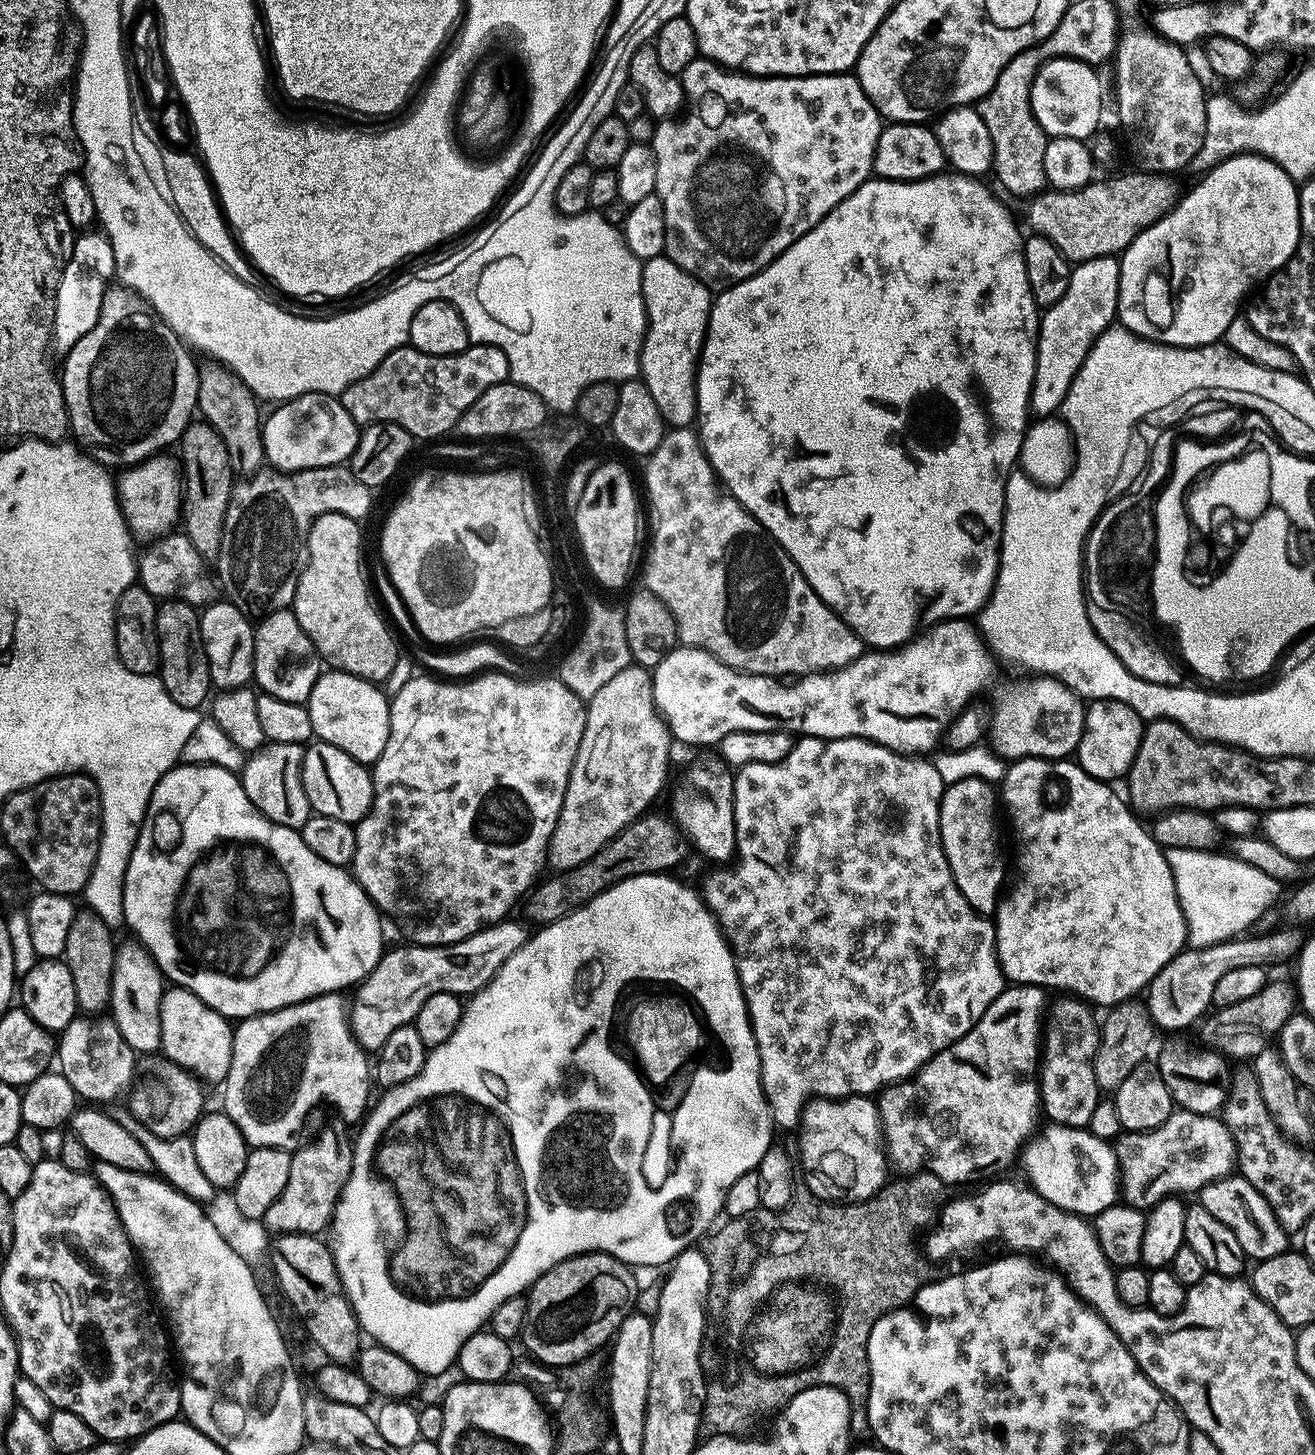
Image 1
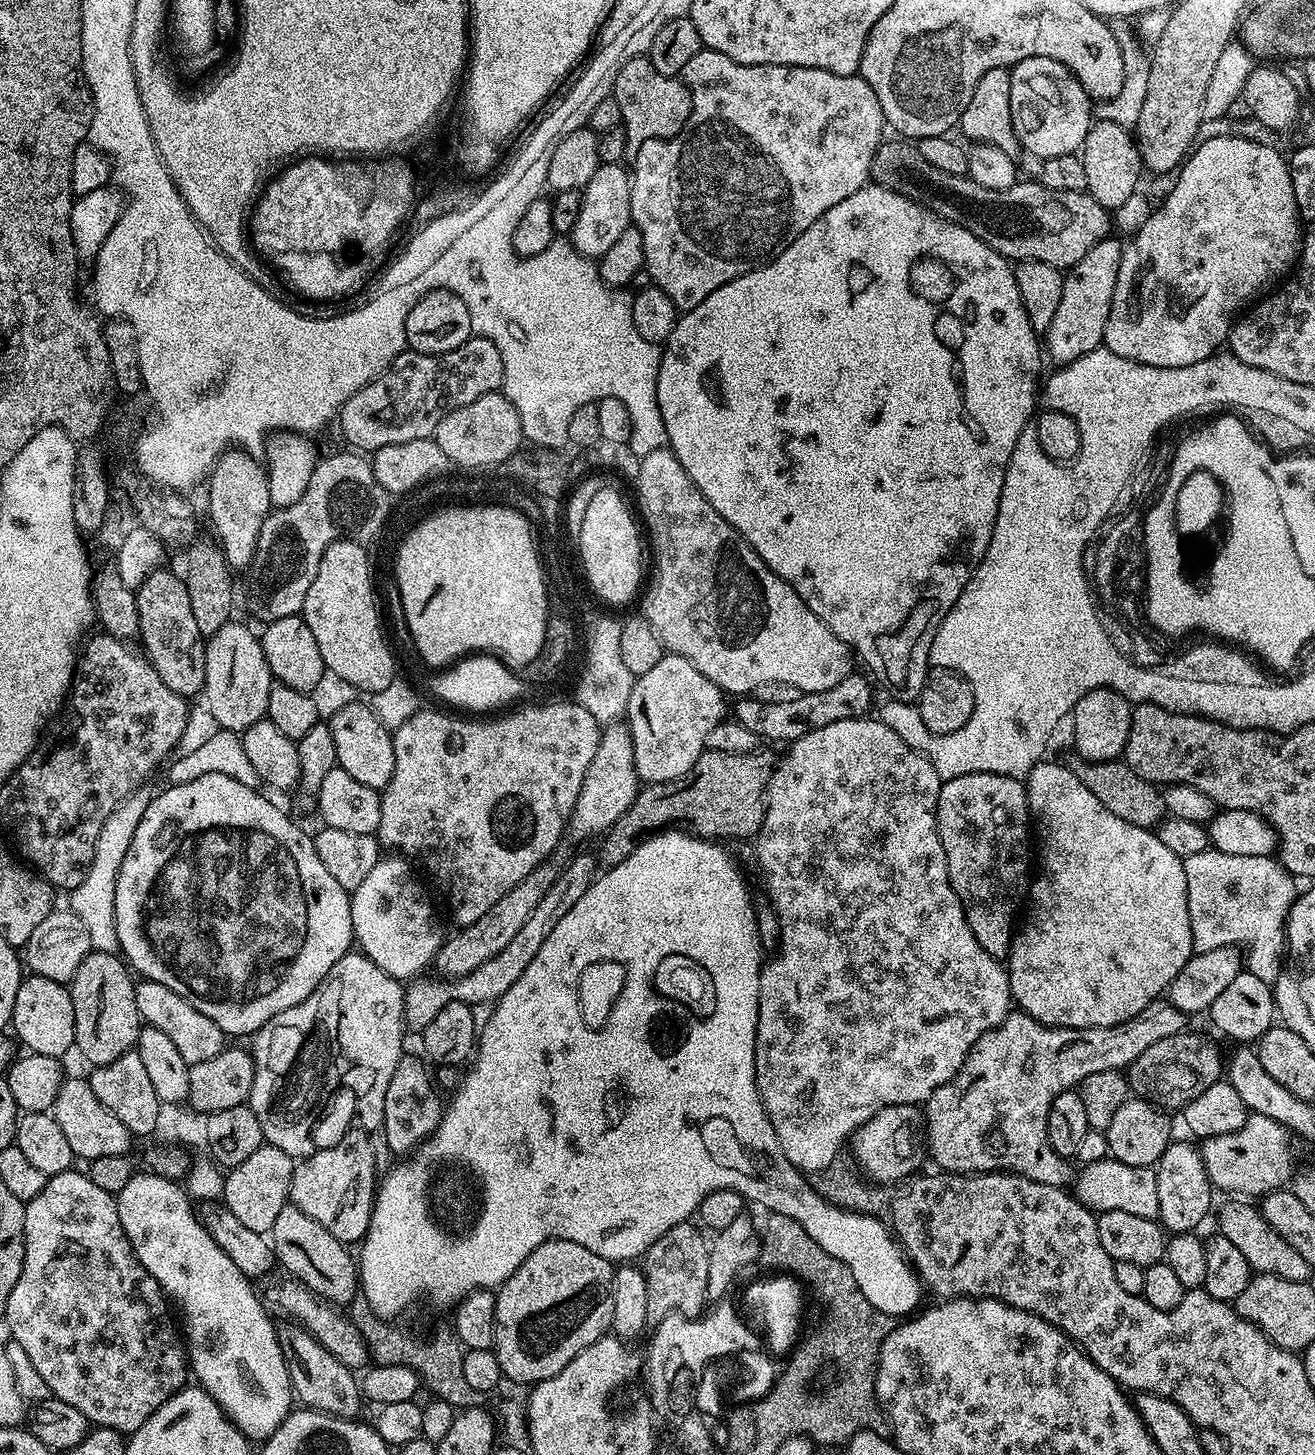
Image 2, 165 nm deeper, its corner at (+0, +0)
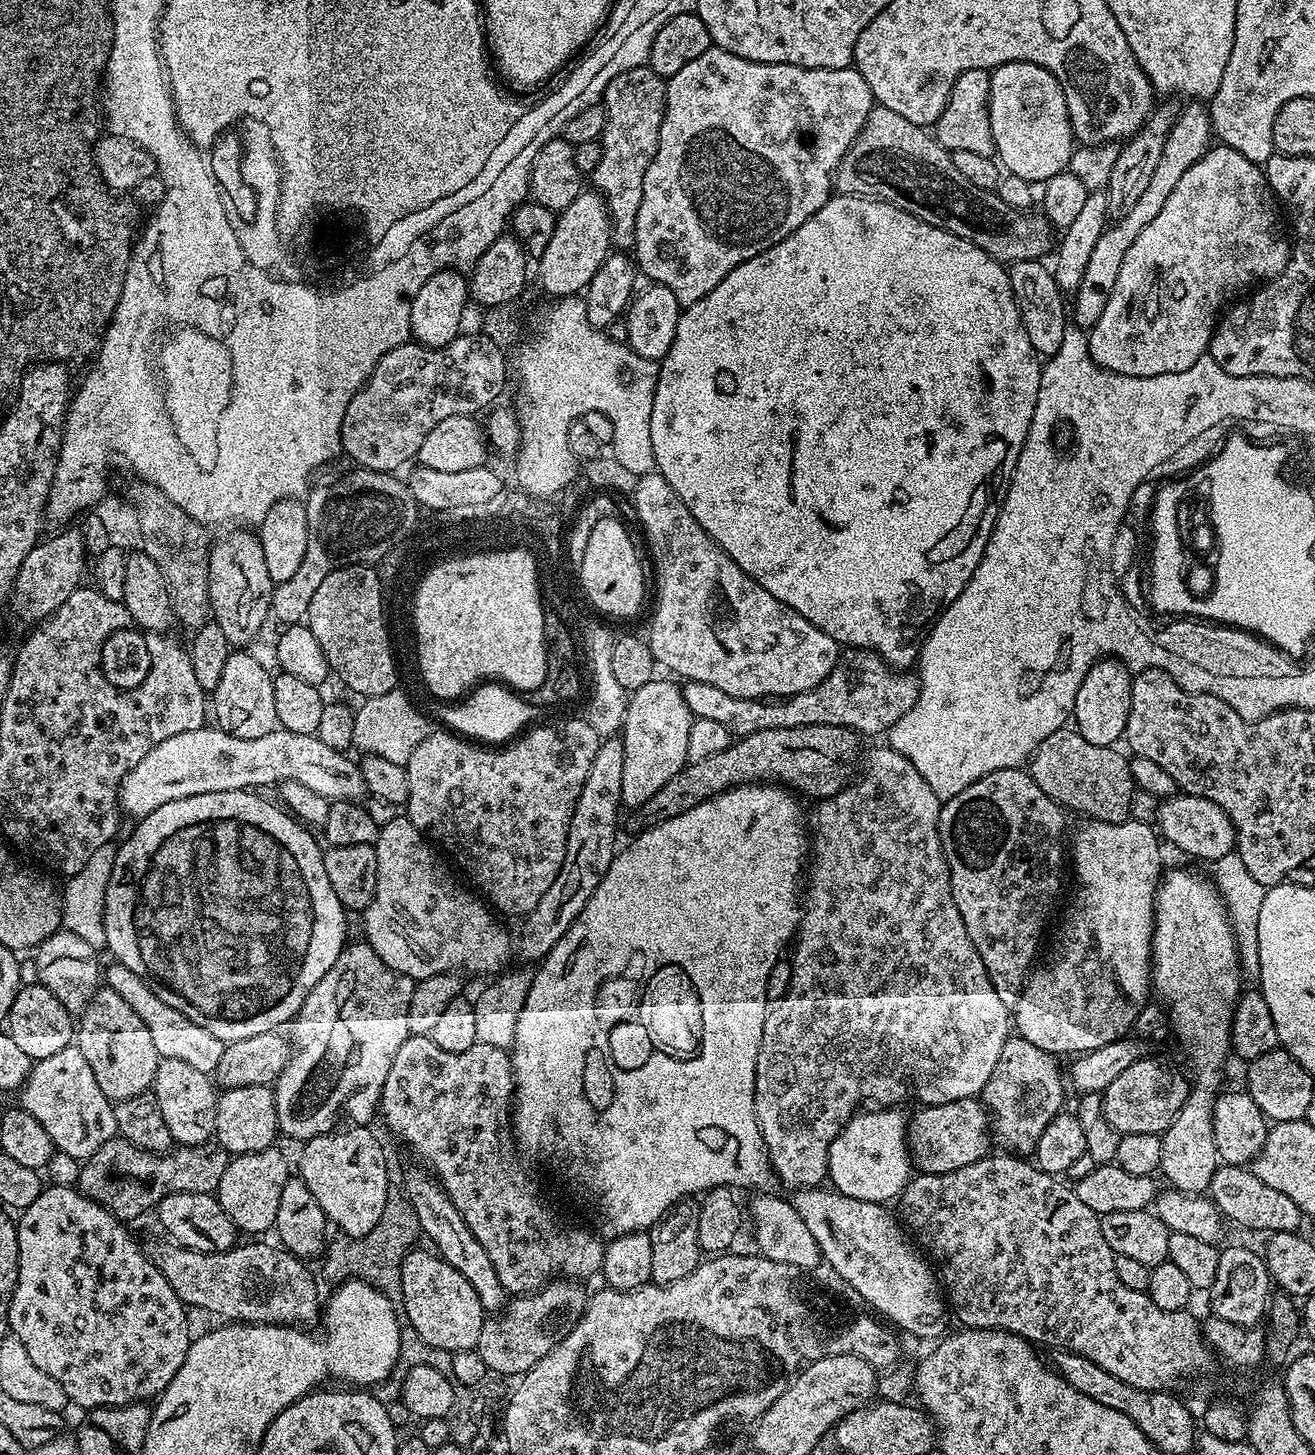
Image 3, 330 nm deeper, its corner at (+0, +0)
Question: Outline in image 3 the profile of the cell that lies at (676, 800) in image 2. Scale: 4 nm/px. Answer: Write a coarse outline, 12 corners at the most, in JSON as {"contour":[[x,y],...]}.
{"contour":[[758,730],[685,764],[629,815],[639,834],[711,796],[774,784],[815,798],[853,779],[861,737]]}

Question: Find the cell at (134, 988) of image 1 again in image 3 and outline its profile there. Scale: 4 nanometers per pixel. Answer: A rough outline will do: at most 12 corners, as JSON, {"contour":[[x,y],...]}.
{"contour":[[163,1058],[150,1091],[177,1145],[215,1137],[209,1073]]}

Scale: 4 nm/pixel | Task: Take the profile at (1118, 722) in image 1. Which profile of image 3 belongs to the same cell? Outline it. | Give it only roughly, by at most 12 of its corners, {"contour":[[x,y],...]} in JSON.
{"contour":[[1115,658],[1090,666],[1071,714],[1086,742],[1121,743],[1132,677]]}

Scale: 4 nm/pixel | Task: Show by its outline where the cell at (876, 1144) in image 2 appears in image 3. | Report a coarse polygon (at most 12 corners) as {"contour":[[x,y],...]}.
{"contour":[[979,1099],[930,1104],[907,1125],[921,1173],[946,1174],[989,1155]]}

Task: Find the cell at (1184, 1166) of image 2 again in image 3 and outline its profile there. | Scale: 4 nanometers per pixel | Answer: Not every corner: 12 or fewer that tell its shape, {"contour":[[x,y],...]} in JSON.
{"contour":[[1213,881],[1156,888],[1151,987],[1188,1055],[1188,1097],[1162,1133],[1167,1183],[1207,1193],[1214,1102],[1242,995]]}

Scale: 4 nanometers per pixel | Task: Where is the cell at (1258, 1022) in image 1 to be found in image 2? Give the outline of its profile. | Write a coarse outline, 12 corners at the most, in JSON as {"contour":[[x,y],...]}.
{"contour":[[1185,1030],[1138,1054],[1133,1097],[1183,1110],[1225,1068],[1214,1041]]}

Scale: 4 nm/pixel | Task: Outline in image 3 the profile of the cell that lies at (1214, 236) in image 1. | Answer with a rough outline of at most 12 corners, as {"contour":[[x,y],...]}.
{"contour":[[1209,148],[1134,238],[1086,336],[1190,370],[1292,254],[1261,165]]}

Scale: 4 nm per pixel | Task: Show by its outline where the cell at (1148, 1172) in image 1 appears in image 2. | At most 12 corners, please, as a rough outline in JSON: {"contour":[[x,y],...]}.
{"contour":[[1253,1112],[1199,1150],[1213,1189],[1263,1198],[1298,1167],[1286,1126]]}

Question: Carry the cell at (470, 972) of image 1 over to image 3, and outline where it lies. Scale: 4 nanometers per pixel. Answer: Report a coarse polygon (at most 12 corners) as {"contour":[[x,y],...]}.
{"contour":[[601,739],[562,870],[514,948],[539,962],[618,851],[624,741]]}

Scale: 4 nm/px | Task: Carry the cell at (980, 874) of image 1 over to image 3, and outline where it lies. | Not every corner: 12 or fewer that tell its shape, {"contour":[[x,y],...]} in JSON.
{"contour":[[1024,768],[940,806],[954,906],[1009,1006],[1060,896],[1065,809]]}

